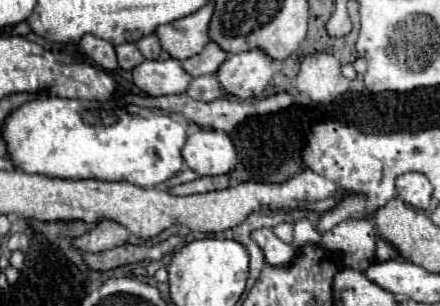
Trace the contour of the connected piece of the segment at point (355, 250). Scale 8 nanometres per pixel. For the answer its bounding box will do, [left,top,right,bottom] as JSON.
[322,219,376,271]

